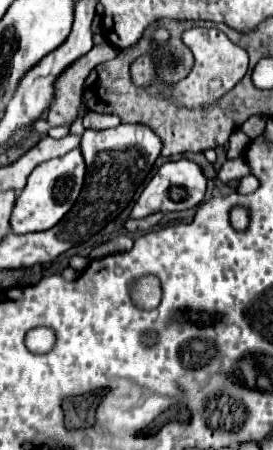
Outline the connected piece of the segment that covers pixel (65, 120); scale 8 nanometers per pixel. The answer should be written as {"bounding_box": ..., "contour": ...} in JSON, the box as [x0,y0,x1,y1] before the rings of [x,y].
{"bounding_box":[47,44,117,126],"contour":[[[99,44],[93,46],[85,56],[81,56],[77,62],[73,62],[67,70],[63,70],[55,80],[55,98],[49,106],[47,122],[49,126],[71,126],[71,122],[79,116],[81,106],[81,88],[89,72],[99,64],[113,60],[117,56],[117,48],[111,44]]]}

